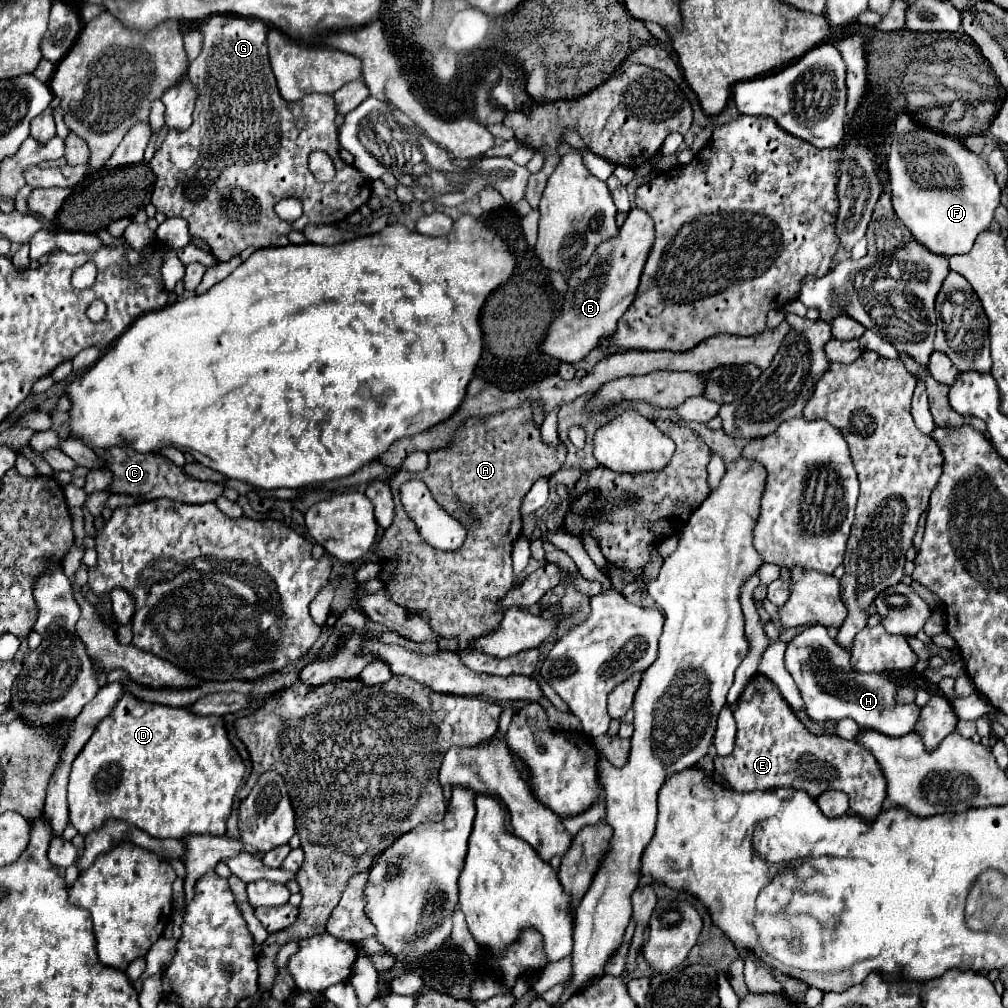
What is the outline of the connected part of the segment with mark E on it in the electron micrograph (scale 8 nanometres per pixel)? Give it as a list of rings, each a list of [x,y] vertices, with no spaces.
[[[756,675],[746,685],[734,711],[734,719],[738,725],[734,751],[726,757],[714,757],[716,771],[724,775],[730,789],[744,793],[792,787],[804,789],[810,797],[818,797],[830,789],[840,789],[850,797],[850,809],[864,821],[874,821],[882,811],[886,779],[872,753],[856,741],[836,735],[818,737],[810,733],[768,677]]]

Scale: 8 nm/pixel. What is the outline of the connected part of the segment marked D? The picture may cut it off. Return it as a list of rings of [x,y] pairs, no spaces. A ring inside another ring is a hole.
[[[124,693],[114,707],[116,709],[98,723],[92,737],[72,763],[67,799],[70,823],[78,833],[86,835],[108,819],[122,819],[158,839],[182,839],[190,833],[224,835],[234,795],[246,771],[240,753],[226,735],[224,719],[218,715],[200,717],[184,707],[142,701],[132,693]]]

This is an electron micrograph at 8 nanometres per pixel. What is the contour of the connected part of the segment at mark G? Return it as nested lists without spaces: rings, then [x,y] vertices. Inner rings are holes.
[[[212,15],[212,17],[206,17],[204,21],[198,23],[198,31],[202,33],[202,51],[198,55],[198,59],[194,59],[188,67],[188,77],[194,85],[194,89],[198,91],[198,99],[196,99],[196,109],[194,109],[194,121],[188,129],[184,131],[178,131],[178,129],[170,129],[162,147],[154,153],[150,165],[152,165],[152,171],[156,173],[156,185],[154,185],[154,191],[152,191],[152,203],[156,205],[156,209],[160,213],[164,213],[166,217],[184,217],[188,221],[188,227],[190,227],[190,235],[192,237],[198,237],[198,239],[204,239],[214,257],[218,261],[230,261],[234,255],[240,255],[246,247],[270,247],[272,241],[280,235],[286,235],[290,229],[296,229],[296,231],[302,231],[306,225],[314,223],[314,225],[336,225],[340,221],[344,221],[350,213],[354,213],[356,209],[360,209],[368,197],[370,197],[370,189],[368,189],[368,183],[366,181],[358,181],[358,179],[364,179],[360,175],[358,169],[354,169],[352,165],[346,165],[342,159],[340,159],[340,143],[336,141],[336,123],[334,123],[334,117],[336,117],[336,105],[334,105],[334,97],[332,95],[308,95],[304,97],[302,101],[296,101],[296,103],[288,103],[280,97],[278,93],[278,87],[276,87],[276,81],[274,81],[274,73],[270,69],[270,61],[268,61],[268,49],[266,49],[266,33],[268,33],[268,27],[264,25],[264,21],[260,19],[254,19],[254,17],[238,17],[238,15]],[[300,115],[306,115],[310,119],[308,127],[298,131],[294,127],[294,121],[300,117]],[[312,151],[324,151],[330,155],[330,159],[334,161],[334,169],[336,169],[336,175],[334,179],[330,181],[318,181],[312,171],[308,169],[308,157]],[[284,197],[296,197],[304,203],[304,213],[300,219],[296,219],[294,223],[286,223],[282,221],[276,211],[274,211],[274,205],[284,199]]]

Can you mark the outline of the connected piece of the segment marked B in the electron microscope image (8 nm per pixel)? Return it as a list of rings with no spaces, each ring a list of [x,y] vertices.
[[[632,209],[618,235],[606,239],[604,245],[600,243],[588,263],[564,277],[568,283],[568,293],[564,295],[562,313],[550,323],[540,345],[542,353],[564,363],[578,363],[604,339],[616,333],[620,317],[628,311],[636,297],[642,267],[652,247],[652,237],[652,219],[642,209]]]

